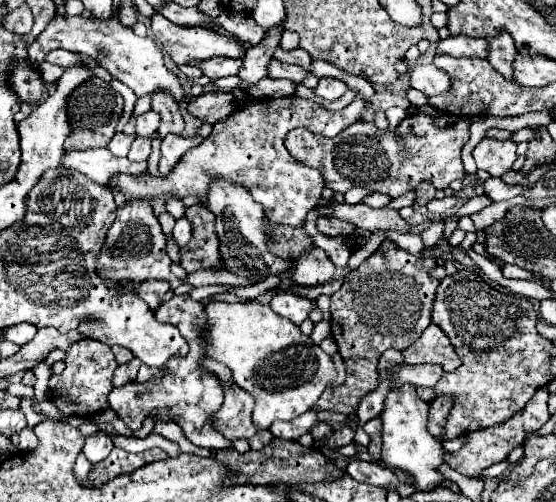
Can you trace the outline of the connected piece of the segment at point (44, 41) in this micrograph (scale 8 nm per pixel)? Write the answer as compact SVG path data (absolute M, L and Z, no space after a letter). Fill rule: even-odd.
M53 17L45 31L27 45L27 53L33 65L41 65L45 55L53 49L67 49L73 53L83 53L87 57L95 57L101 67L105 67L115 79L125 83L137 97L151 95L157 89L169 91L177 101L183 95L183 83L165 67L163 53L151 35L139 37L131 29L119 25L117 17L109 17L105 21L97 21L95 17Z

